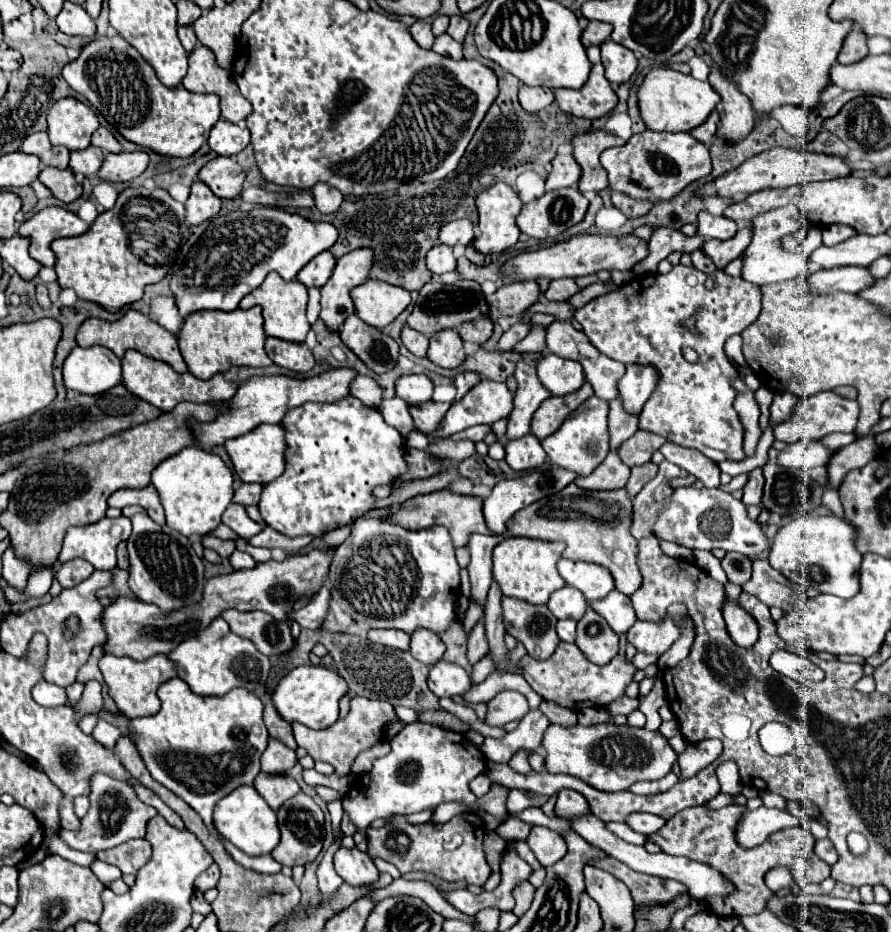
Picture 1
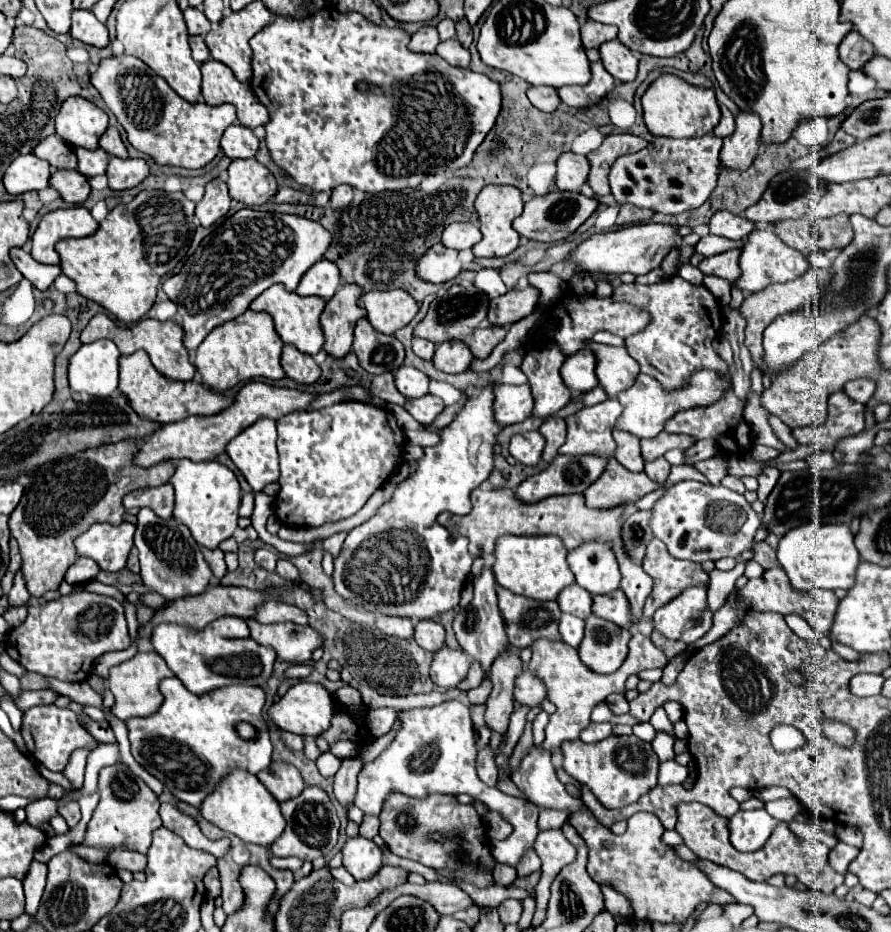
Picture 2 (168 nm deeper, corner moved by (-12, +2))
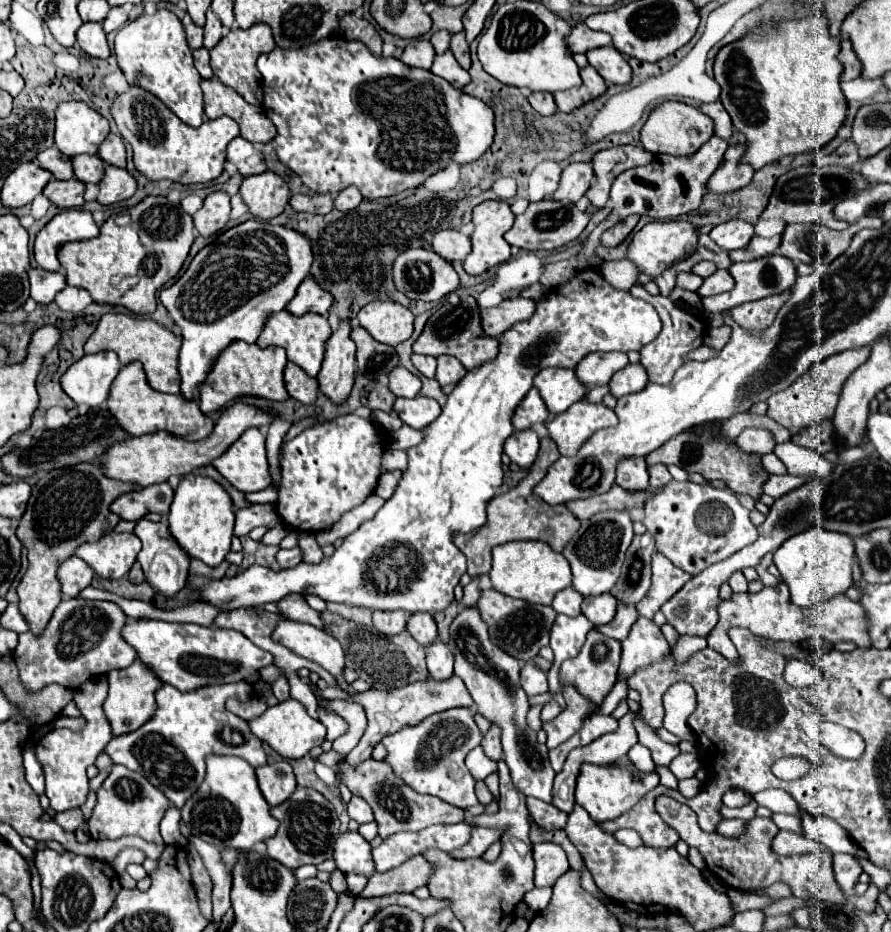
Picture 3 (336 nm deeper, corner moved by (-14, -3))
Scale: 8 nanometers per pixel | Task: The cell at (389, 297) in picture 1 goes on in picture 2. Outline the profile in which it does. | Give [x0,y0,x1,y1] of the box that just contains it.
[358,289,418,335]

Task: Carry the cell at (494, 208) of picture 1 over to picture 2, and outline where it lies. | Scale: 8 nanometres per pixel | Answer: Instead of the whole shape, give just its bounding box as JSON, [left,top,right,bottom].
[472,185,522,257]

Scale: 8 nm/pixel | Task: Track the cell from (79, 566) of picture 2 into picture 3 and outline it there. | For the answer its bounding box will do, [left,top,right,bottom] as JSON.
[58,556,94,598]

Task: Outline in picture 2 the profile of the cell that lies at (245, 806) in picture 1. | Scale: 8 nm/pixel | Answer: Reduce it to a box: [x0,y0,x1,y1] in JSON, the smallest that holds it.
[198,769,286,845]

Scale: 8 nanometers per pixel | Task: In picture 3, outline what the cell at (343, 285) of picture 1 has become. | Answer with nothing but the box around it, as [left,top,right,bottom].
[318,320,356,404]

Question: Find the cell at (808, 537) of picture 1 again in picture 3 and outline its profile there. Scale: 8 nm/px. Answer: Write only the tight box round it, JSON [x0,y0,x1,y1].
[774,528,854,608]

